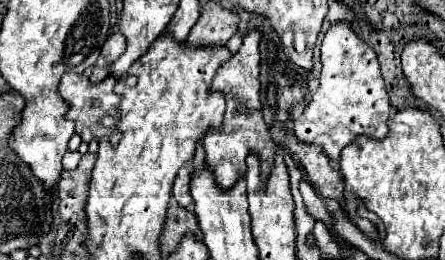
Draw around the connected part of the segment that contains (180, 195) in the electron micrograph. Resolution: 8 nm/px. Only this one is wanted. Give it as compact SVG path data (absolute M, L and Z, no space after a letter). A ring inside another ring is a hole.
M182 167L174 179L174 189L172 195L178 201L180 207L188 207L192 203L192 195L190 195L190 167Z

